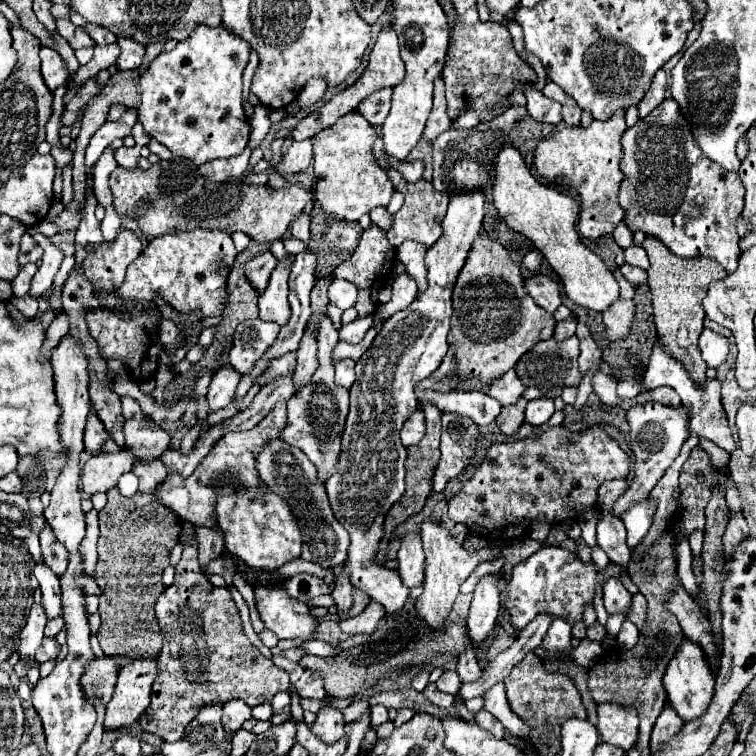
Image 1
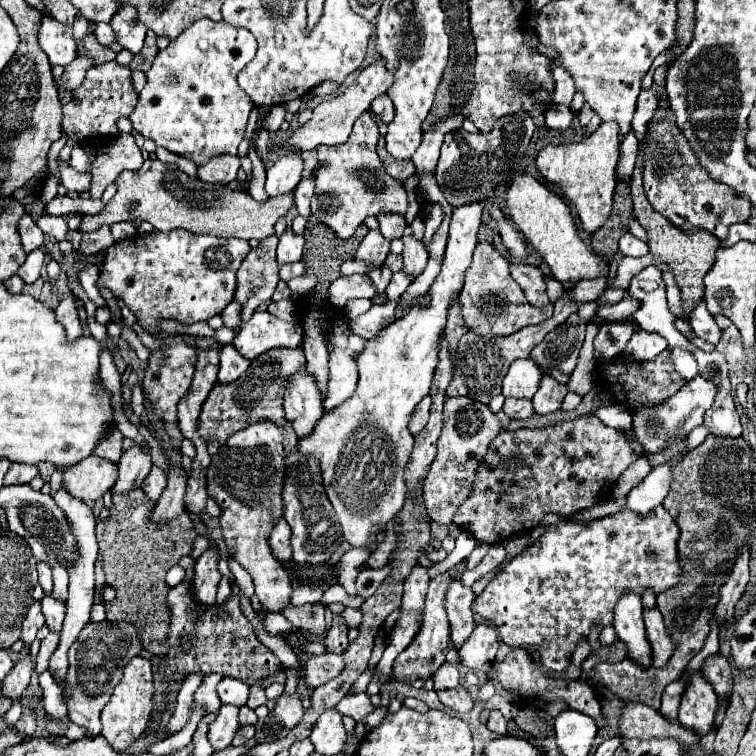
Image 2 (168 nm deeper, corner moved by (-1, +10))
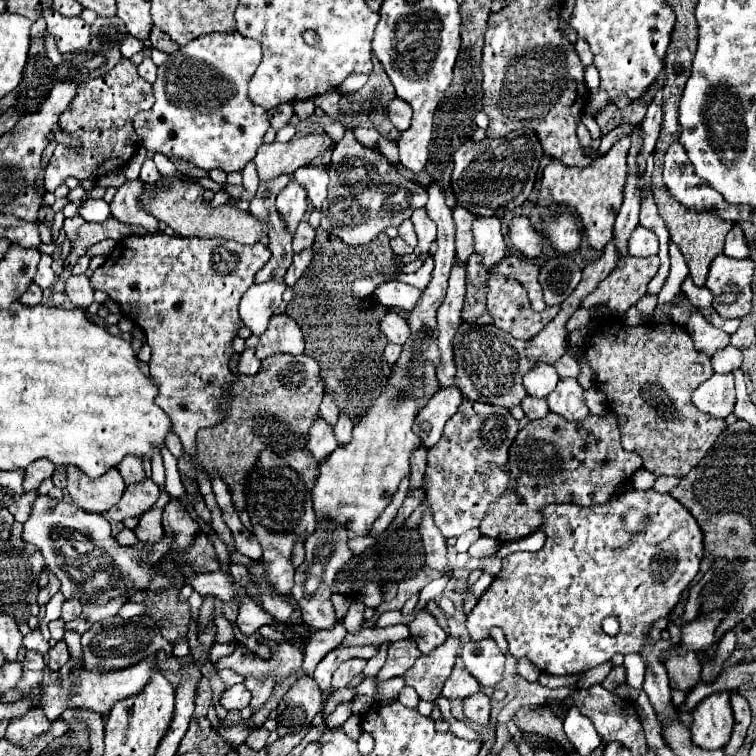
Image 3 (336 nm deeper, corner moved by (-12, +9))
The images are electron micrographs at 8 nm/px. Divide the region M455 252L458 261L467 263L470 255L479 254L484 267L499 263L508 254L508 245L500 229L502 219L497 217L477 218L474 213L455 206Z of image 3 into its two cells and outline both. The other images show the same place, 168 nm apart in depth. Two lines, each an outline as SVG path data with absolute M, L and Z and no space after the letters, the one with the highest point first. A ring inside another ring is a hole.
M455 206L453 208L453 219L455 221L455 252L458 261L467 263L470 255L473 254L474 235L472 225L477 216L464 209Z
M480 217L474 220L472 231L474 235L473 253L479 254L484 267L499 263L508 254L508 245L500 229L502 219L497 217Z

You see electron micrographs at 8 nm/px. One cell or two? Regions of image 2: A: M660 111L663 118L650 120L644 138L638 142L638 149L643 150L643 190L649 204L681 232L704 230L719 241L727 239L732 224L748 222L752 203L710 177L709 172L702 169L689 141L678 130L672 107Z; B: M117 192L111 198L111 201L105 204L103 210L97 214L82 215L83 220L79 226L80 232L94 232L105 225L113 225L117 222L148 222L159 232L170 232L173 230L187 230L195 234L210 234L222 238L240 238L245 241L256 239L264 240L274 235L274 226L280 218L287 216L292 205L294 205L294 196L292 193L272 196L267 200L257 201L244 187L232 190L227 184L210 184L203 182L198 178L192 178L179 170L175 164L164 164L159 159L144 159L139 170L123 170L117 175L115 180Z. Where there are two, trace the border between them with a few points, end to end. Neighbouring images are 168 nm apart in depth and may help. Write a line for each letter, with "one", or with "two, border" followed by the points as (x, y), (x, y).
A: one
B: one

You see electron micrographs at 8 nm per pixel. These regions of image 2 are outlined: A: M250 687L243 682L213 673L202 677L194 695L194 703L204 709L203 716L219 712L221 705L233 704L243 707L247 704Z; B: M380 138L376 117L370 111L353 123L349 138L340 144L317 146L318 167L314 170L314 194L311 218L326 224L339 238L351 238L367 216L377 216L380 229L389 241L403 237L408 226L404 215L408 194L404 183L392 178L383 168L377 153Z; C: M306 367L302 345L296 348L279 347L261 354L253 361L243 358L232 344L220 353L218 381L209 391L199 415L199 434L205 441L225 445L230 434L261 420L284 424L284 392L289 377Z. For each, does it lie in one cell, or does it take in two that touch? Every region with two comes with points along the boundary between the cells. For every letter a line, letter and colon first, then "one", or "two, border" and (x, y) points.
A: two, border (224, 677), (216, 686), (217, 697), (222, 704)
B: two, border (403, 215), (392, 211), (382, 211), (377, 216)
C: two, border (250, 361), (248, 368), (234, 381), (228, 383), (217, 381)

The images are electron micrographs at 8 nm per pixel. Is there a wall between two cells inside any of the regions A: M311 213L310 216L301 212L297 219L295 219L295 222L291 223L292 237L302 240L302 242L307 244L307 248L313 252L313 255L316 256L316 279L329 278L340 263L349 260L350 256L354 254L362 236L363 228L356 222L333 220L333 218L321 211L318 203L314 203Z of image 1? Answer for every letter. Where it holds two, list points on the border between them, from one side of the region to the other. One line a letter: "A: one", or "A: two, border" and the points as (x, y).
A: two, border (311, 216), (309, 230), (307, 244)

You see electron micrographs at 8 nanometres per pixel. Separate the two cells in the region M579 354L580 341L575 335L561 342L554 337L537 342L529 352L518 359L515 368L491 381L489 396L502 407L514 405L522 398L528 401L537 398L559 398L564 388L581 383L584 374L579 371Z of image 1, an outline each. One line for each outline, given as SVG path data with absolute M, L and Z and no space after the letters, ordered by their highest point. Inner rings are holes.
M575 335L561 342L554 337L537 342L529 352L518 359L515 367L517 376L525 386L523 398L528 401L537 398L559 398L567 386L580 385L584 374L579 371L579 354L580 341Z
M512 368L496 378L496 380L491 381L489 396L504 407L518 403L523 398L524 392L524 383L517 376L515 368Z

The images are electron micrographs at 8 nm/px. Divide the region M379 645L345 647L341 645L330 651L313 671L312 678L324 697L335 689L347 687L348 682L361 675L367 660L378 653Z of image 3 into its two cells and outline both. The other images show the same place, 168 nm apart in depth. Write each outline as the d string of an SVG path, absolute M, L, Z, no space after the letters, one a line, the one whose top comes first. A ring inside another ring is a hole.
M340 644L334 651L330 651L330 653L318 663L312 674L312 678L316 680L316 684L324 694L324 697L331 695L333 691L332 677L343 661L349 661L349 659L352 658L372 659L372 657L378 653L379 647L379 645L345 647Z
M352 658L349 661L343 661L332 677L332 689L347 687L350 680L361 675L360 673L362 673L366 664L367 659L363 658Z

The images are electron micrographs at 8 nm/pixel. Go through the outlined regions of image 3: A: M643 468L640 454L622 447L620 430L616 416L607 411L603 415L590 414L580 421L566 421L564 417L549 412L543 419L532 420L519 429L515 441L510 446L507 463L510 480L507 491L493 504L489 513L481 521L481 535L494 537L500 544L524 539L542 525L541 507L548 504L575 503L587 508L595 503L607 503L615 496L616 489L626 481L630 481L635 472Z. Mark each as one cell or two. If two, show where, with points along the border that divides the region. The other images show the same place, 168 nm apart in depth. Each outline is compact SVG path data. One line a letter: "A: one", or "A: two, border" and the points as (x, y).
A: one

